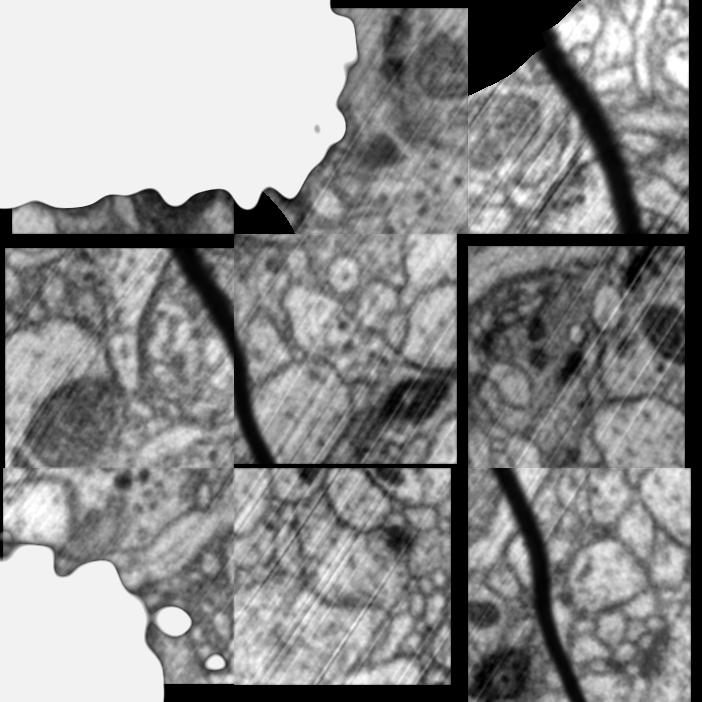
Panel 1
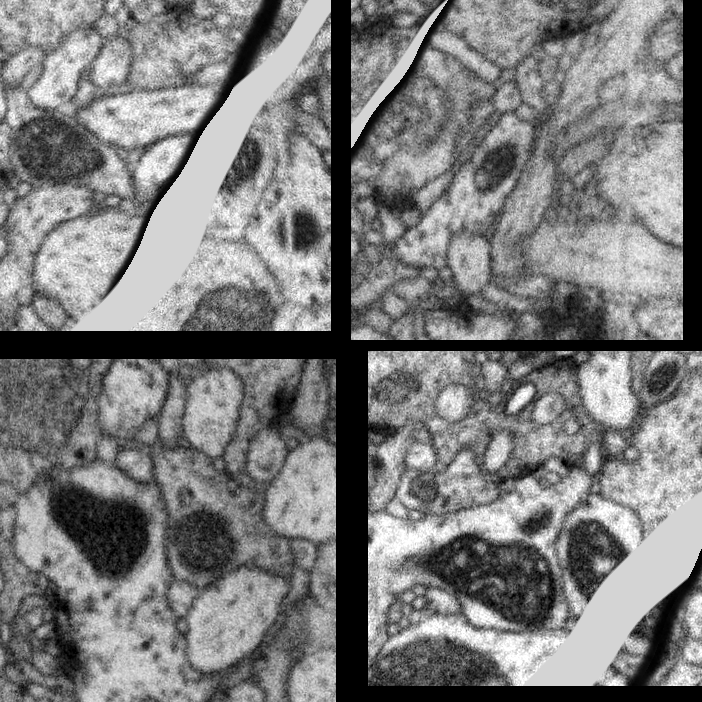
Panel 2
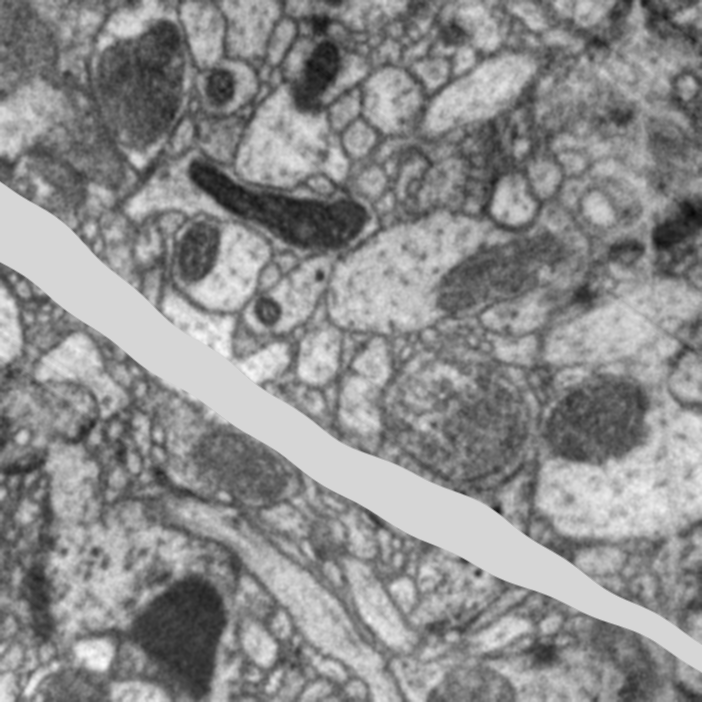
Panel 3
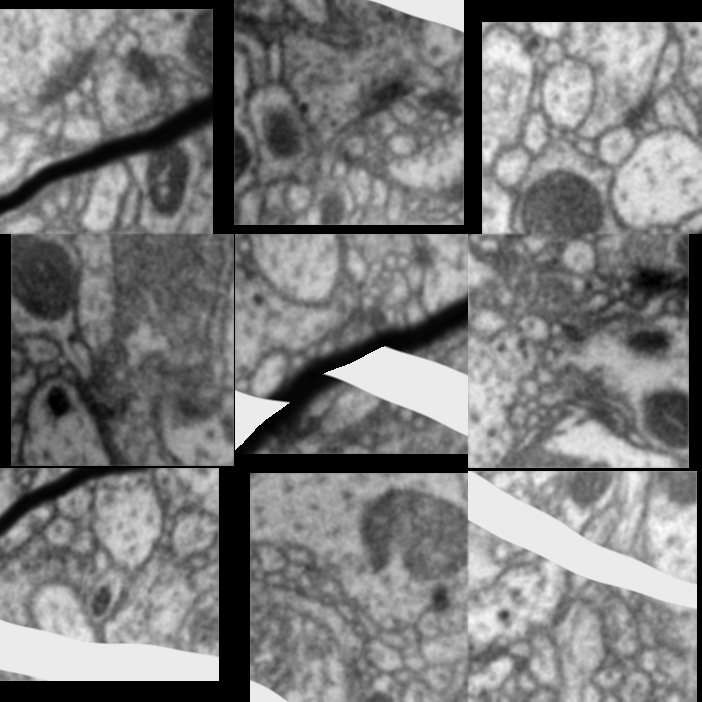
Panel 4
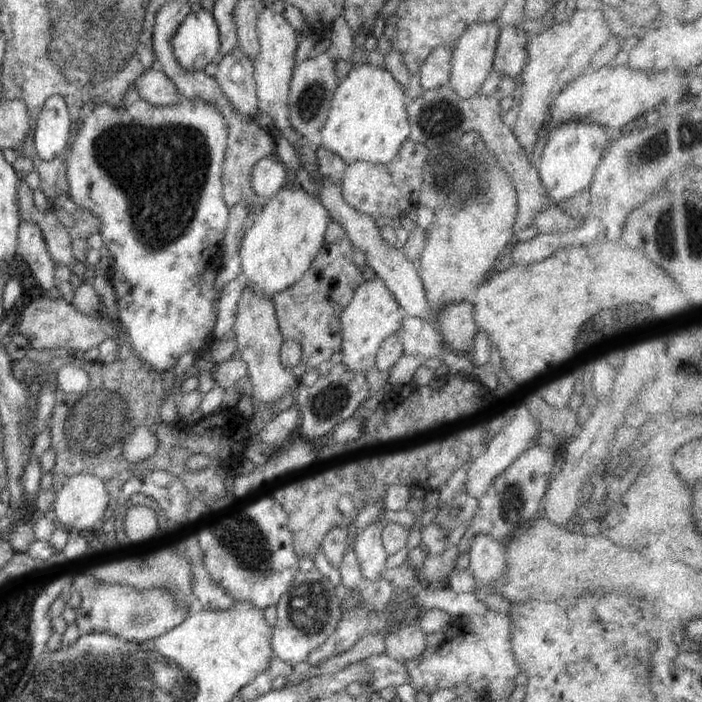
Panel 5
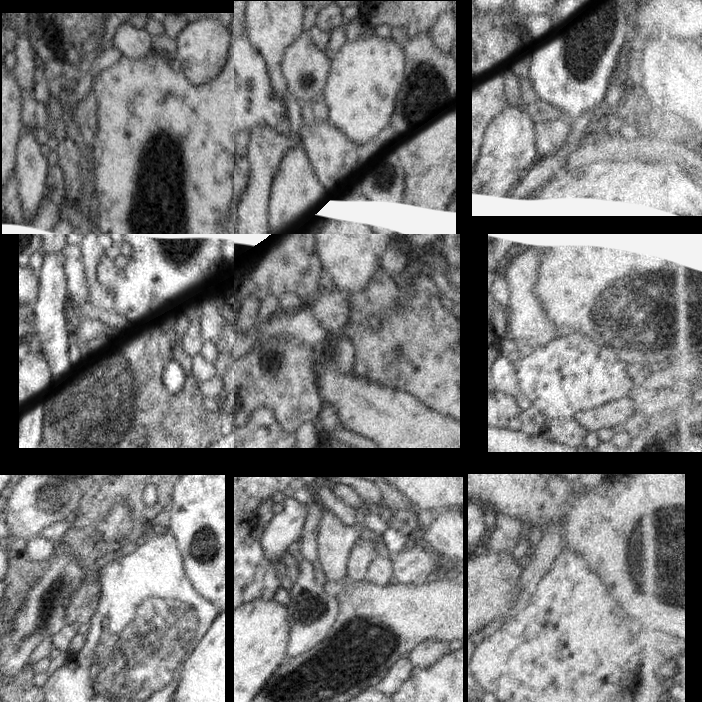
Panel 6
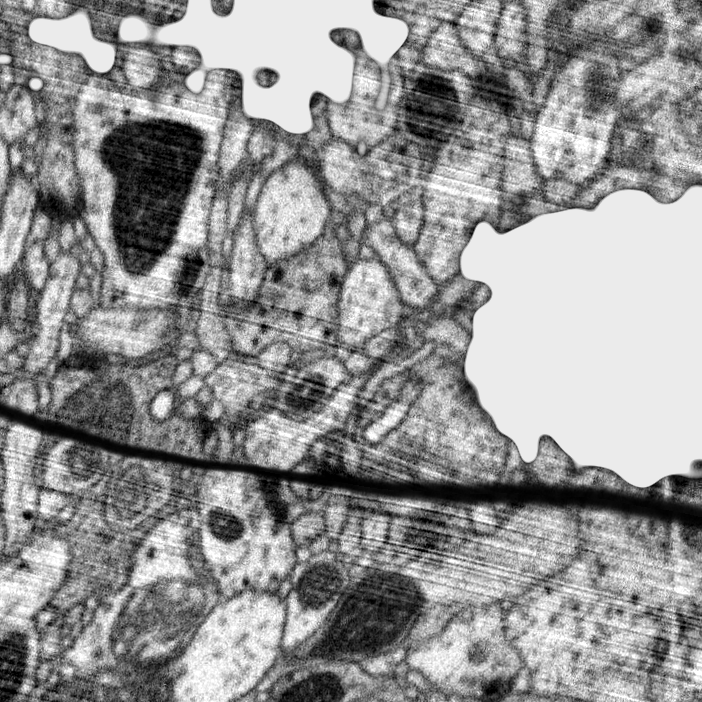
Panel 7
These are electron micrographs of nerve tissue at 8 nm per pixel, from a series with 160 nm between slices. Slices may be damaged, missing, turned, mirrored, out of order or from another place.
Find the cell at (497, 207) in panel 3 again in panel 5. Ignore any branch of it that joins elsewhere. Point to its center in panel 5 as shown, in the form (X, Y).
(568, 162)

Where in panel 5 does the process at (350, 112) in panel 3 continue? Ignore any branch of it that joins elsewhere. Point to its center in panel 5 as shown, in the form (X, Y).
(435, 73)

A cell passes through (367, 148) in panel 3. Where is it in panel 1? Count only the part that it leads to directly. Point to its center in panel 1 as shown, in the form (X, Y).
(634, 528)

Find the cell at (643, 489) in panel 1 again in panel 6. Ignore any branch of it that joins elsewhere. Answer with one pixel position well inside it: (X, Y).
(366, 75)

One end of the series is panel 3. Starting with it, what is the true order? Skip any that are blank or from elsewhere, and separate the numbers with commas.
3, 1, 4, 2, 5, 7, 6

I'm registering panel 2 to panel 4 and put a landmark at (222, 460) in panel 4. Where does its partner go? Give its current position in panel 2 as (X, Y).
(88, 577)

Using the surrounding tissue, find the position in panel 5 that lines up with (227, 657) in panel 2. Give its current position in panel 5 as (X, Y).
(265, 305)

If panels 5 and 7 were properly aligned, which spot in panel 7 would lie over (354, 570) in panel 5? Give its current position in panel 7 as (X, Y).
(363, 565)

